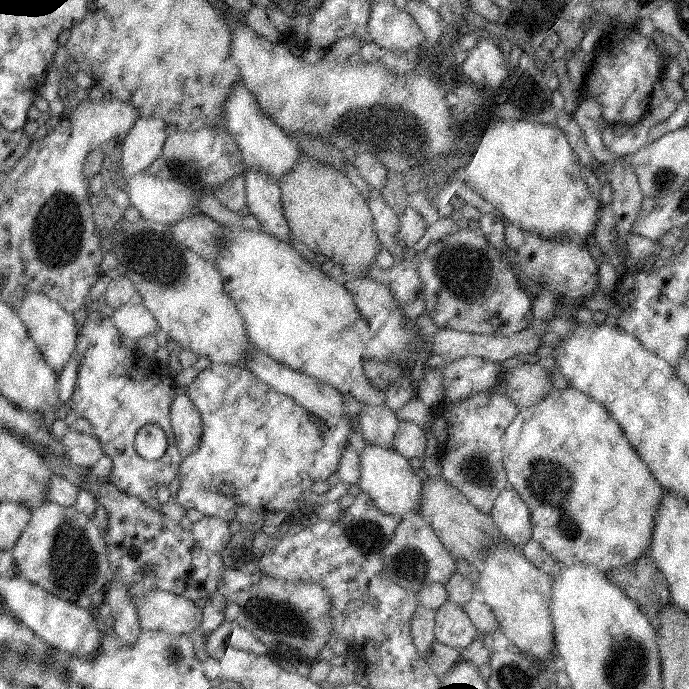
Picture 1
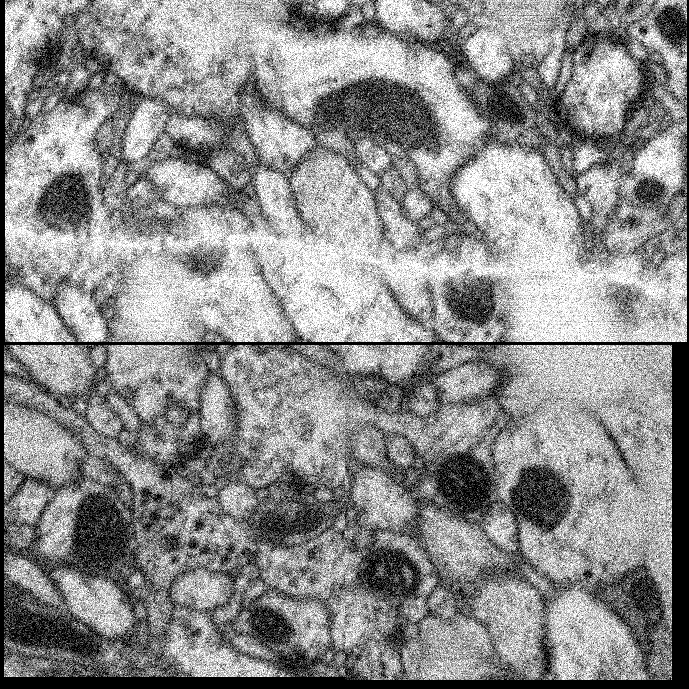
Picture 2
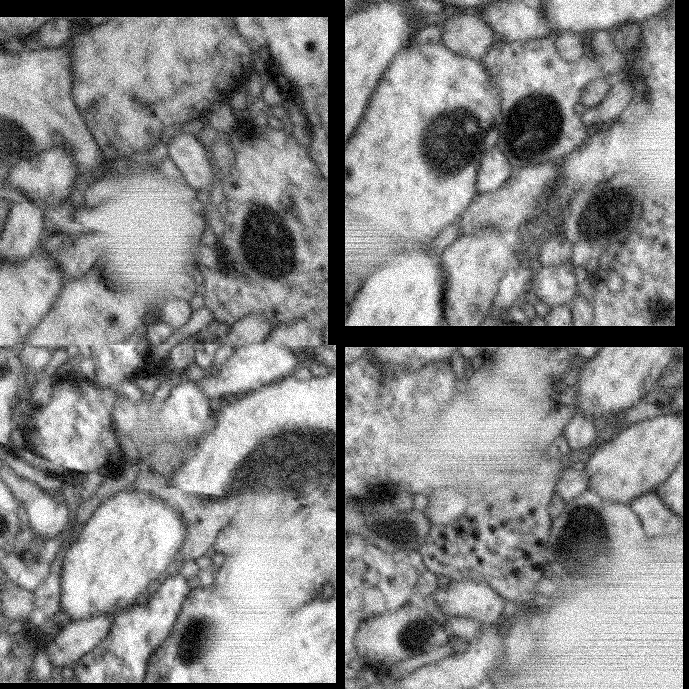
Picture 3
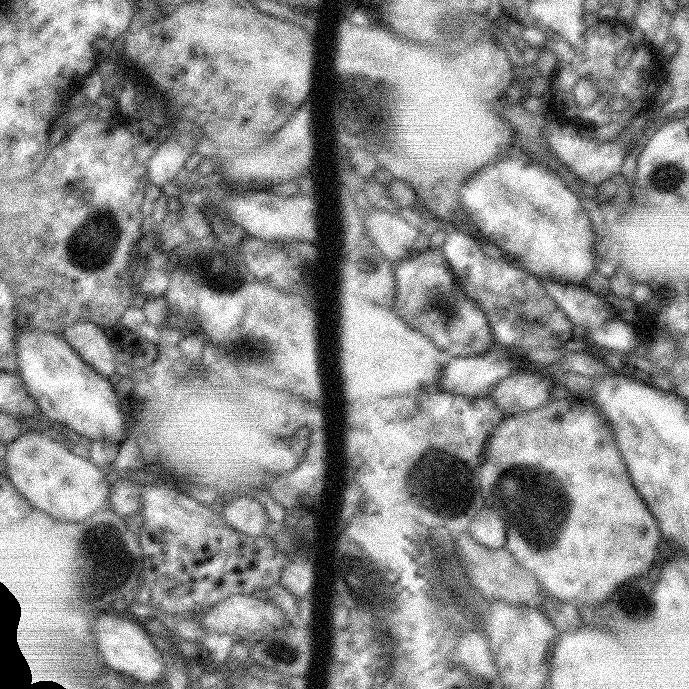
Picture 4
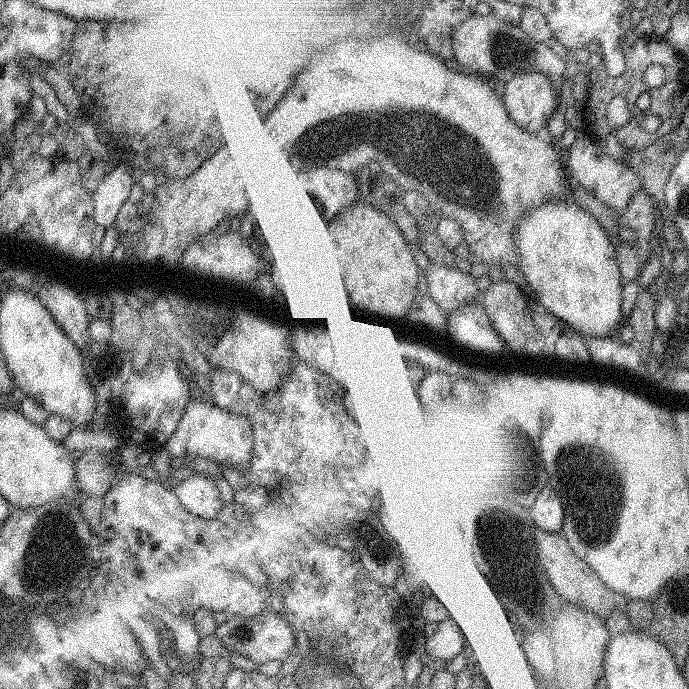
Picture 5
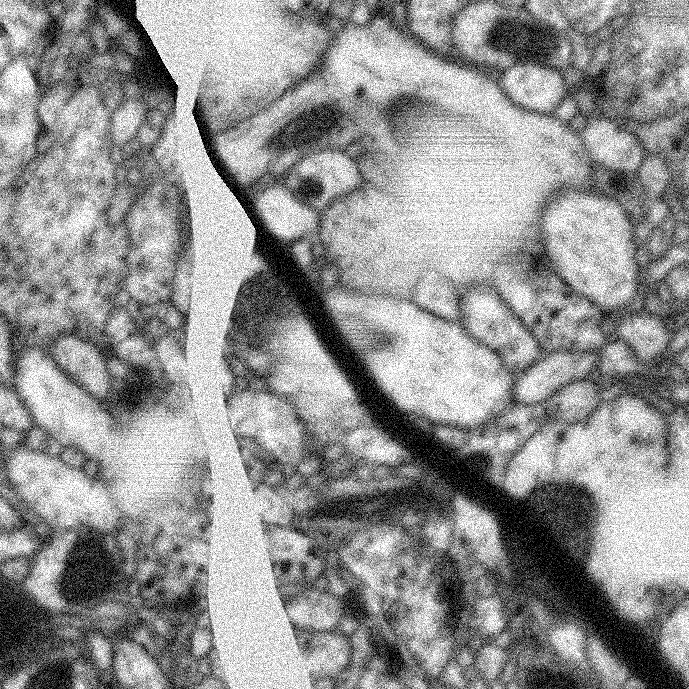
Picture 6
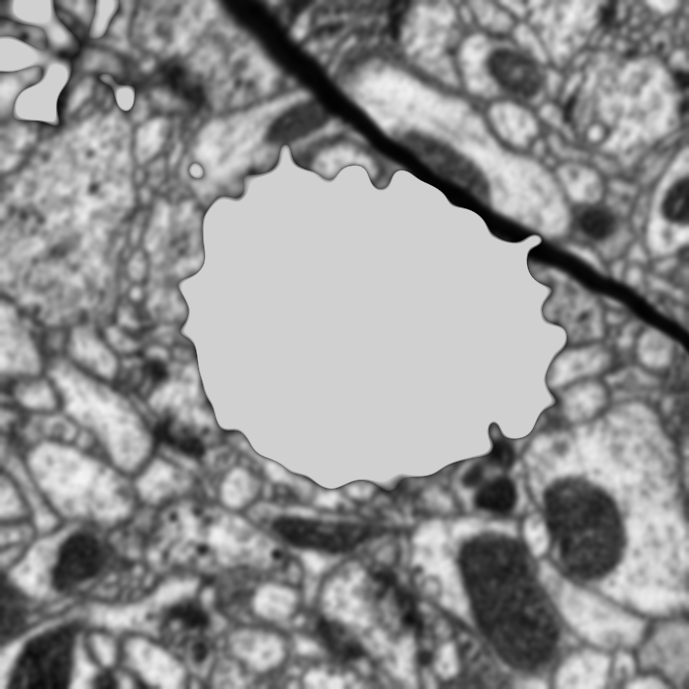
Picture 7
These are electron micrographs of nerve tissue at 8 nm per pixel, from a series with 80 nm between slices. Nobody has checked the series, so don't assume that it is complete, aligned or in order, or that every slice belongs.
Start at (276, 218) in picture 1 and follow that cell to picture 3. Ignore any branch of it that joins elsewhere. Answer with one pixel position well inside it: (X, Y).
(24, 230)

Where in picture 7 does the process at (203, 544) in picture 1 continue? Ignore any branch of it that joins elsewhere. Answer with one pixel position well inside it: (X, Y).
(240, 486)

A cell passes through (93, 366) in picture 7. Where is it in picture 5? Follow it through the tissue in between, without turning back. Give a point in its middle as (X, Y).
(63, 303)

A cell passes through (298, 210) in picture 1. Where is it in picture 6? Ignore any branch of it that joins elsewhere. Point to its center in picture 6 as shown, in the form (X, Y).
(381, 252)

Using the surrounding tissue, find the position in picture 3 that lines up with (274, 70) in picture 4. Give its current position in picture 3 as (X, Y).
(96, 79)

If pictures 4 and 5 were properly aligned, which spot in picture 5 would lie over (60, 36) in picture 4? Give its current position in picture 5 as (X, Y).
(3, 59)

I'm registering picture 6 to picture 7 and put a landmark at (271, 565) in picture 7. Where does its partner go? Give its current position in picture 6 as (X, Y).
(323, 575)

